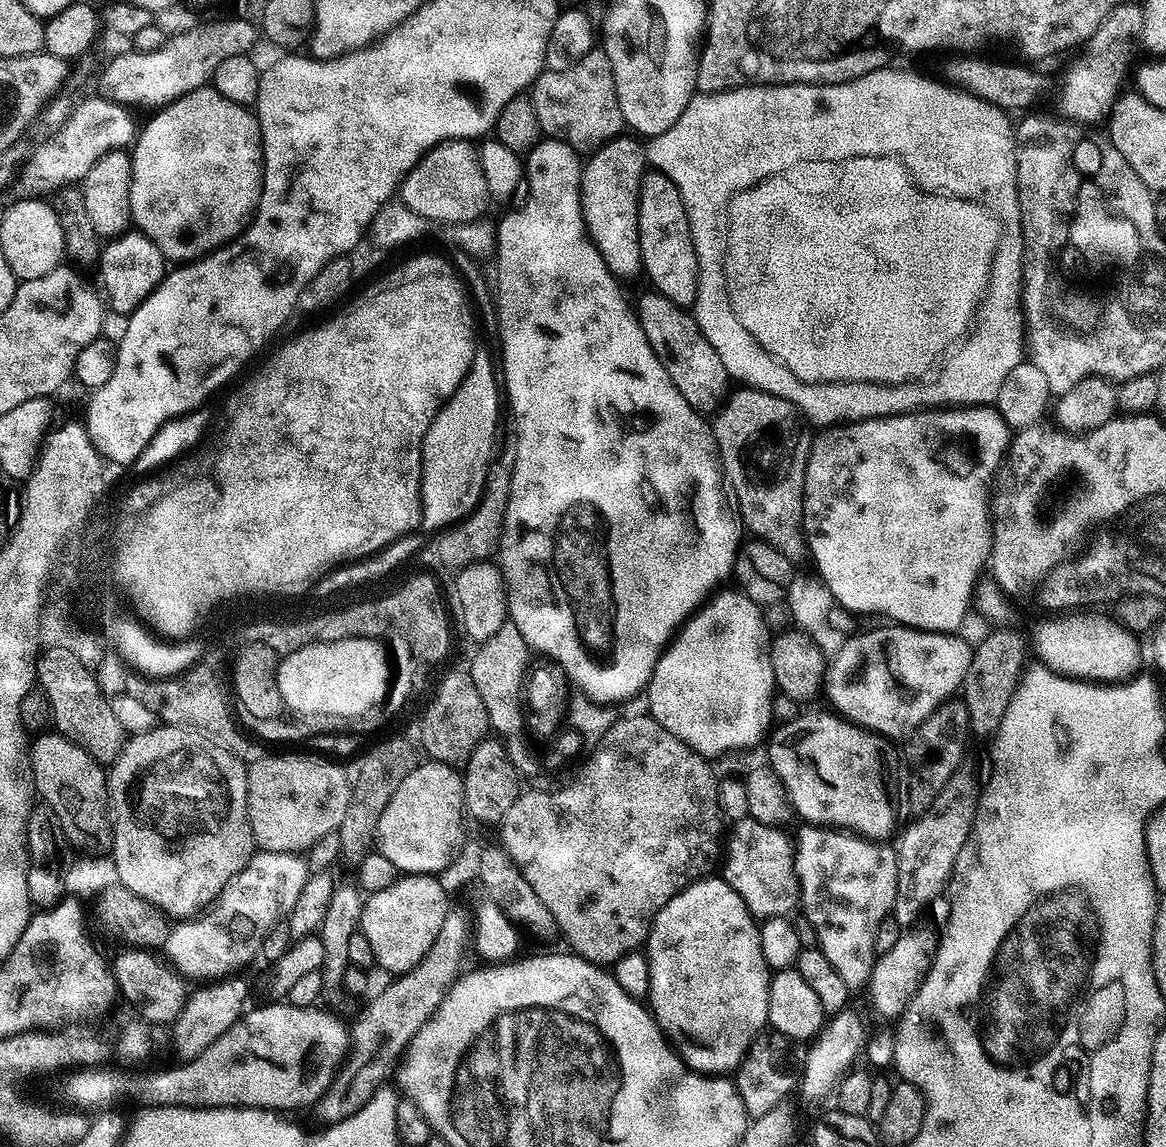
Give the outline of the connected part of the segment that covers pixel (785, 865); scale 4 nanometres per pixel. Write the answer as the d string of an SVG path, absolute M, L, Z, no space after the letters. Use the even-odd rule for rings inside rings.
M747 817L733 823L726 840L721 877L760 920L788 916L790 910L799 905L800 879L796 870L795 845L783 832L775 825Z

